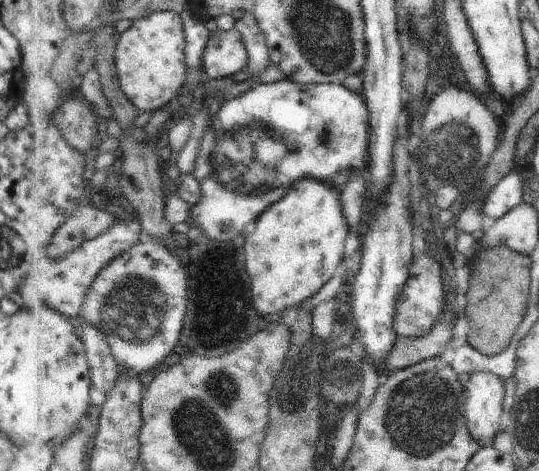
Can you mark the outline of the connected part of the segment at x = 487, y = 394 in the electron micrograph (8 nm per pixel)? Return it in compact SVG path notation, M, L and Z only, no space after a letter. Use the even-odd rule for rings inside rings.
M476 372L473 374L471 379L465 383L467 386L468 402L467 402L467 417L468 417L468 428L472 431L472 438L476 439L476 442L483 443L484 445L490 446L490 442L484 442L484 440L492 440L498 432L504 432L500 430L500 418L502 418L502 402L506 402L504 398L504 380L497 374L492 372Z

